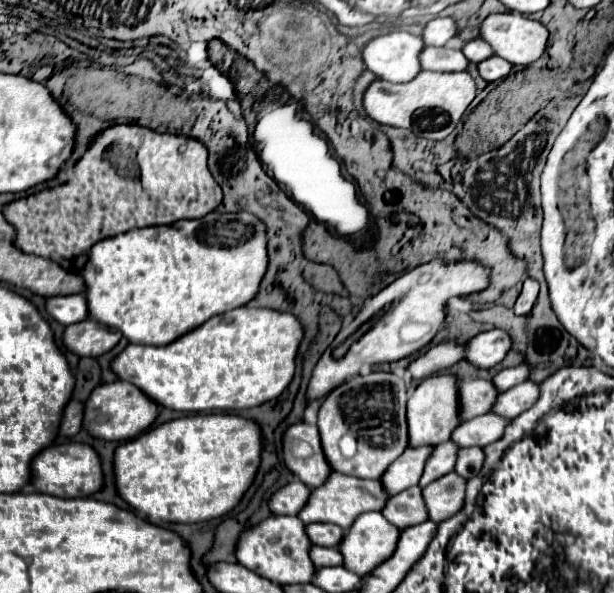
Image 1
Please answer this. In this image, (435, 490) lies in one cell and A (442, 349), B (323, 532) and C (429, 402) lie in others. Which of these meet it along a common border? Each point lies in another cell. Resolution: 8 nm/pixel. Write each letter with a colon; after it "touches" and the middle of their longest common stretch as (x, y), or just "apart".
A: apart
B: apart
C: apart

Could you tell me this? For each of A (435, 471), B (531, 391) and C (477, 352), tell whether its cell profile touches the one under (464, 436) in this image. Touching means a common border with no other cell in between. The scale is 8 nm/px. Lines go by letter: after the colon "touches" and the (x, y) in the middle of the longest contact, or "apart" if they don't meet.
A: touches (455, 442)
B: touches (501, 414)
C: apart

